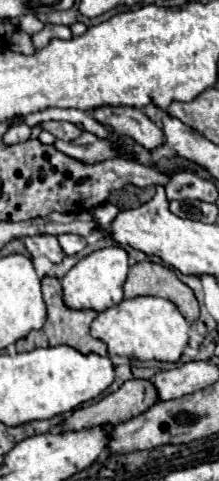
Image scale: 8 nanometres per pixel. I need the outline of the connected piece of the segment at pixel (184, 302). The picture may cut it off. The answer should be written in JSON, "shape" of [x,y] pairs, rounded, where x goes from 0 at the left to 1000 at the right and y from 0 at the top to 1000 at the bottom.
{"shape":[[[630,545],[594,553],[584,582],[566,590],[566,620],[621,615],[731,615],[804,632],[831,657],[877,674],[904,665],[904,624],[886,607],[804,578],[804,570],[703,545]]]}

